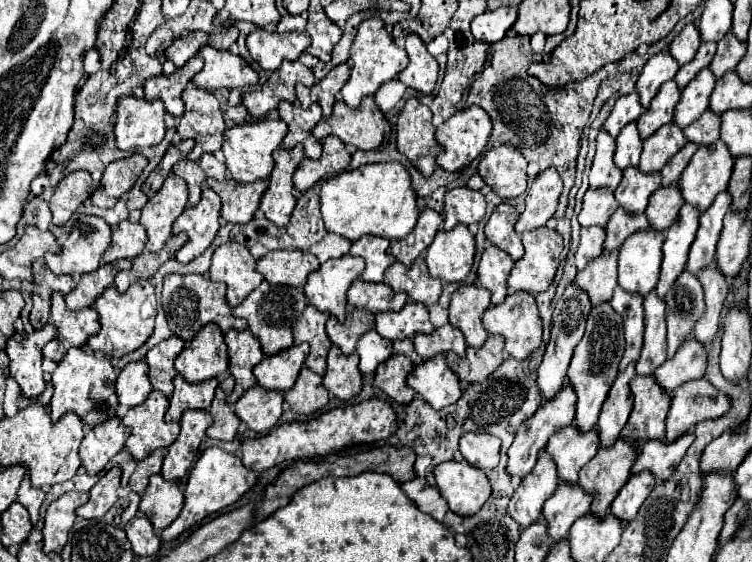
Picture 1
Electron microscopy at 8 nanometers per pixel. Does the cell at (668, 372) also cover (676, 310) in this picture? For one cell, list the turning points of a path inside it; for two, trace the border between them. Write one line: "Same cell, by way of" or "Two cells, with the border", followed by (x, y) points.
Two cells, with the border (668, 358), (673, 358), (675, 356), (675, 353), (677, 353), (678, 348), (681, 347), (681, 345), (685, 343), (687, 339), (690, 339), (692, 336)

